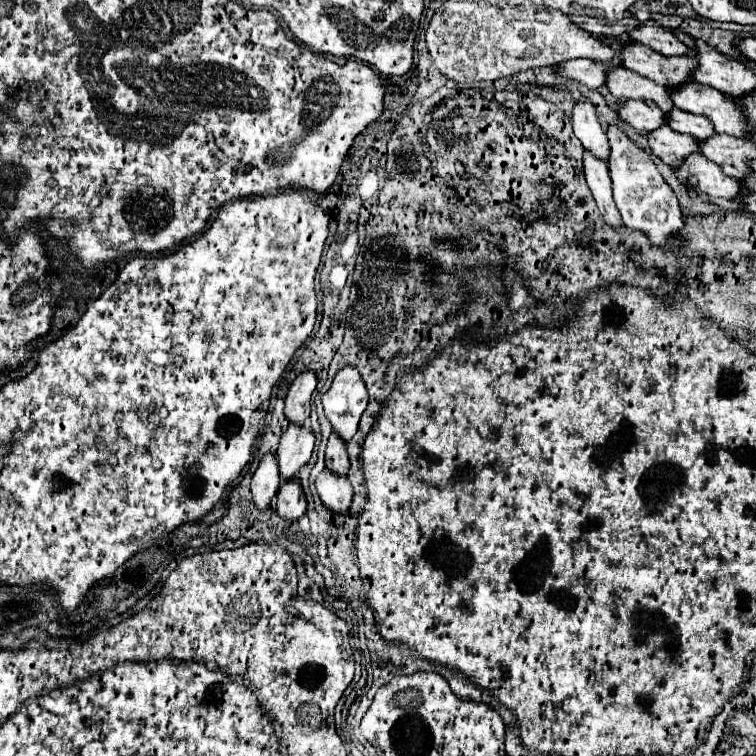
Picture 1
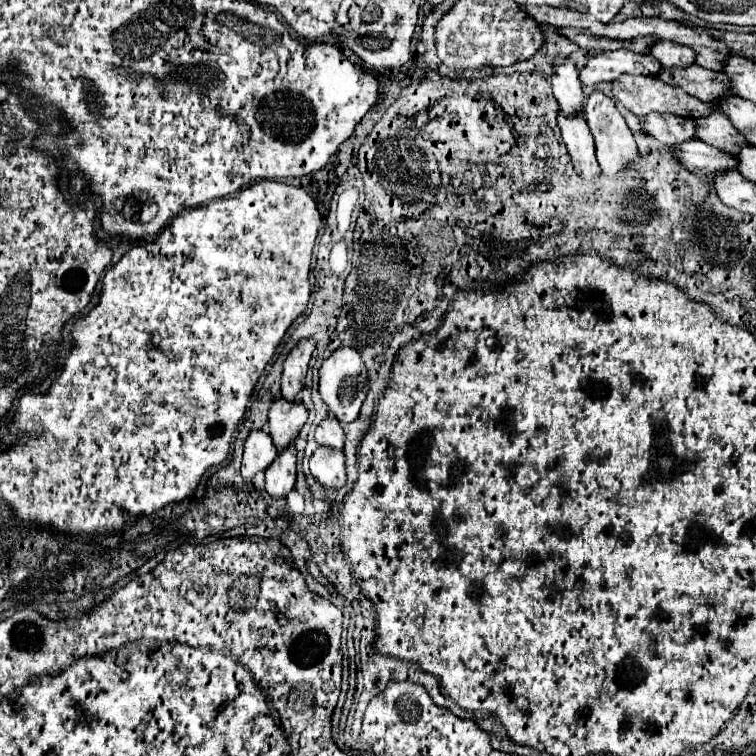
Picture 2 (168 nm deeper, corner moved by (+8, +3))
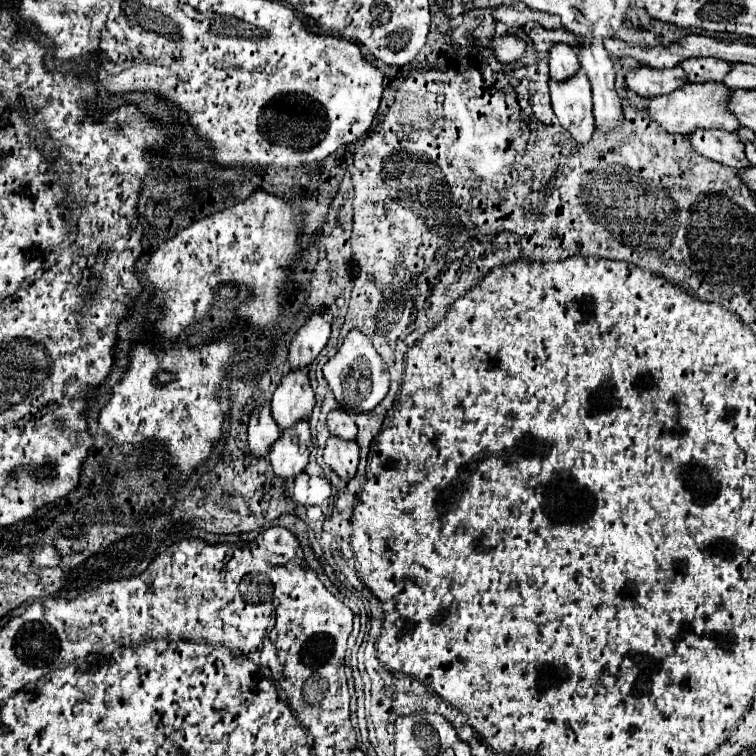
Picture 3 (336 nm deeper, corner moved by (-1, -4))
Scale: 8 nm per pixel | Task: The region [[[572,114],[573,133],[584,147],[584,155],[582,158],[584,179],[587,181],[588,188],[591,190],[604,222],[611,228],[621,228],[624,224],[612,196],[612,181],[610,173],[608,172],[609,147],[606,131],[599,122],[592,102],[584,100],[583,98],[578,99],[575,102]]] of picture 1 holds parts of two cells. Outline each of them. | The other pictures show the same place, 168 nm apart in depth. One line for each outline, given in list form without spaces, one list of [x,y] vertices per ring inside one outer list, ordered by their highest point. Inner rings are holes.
[[[578,99],[572,113],[573,133],[584,147],[584,151],[594,154],[608,163],[608,137],[599,122],[592,102]]]
[[[584,151],[582,161],[584,179],[587,181],[604,222],[611,228],[621,228],[624,224],[612,196],[612,181],[608,172],[608,163],[587,151]]]

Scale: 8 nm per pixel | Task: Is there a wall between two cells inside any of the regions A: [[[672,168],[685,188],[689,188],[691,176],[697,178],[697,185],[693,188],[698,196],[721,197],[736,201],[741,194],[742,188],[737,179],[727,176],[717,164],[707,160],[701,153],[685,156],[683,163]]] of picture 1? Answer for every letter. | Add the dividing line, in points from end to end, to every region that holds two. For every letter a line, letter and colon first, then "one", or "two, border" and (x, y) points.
A: one

